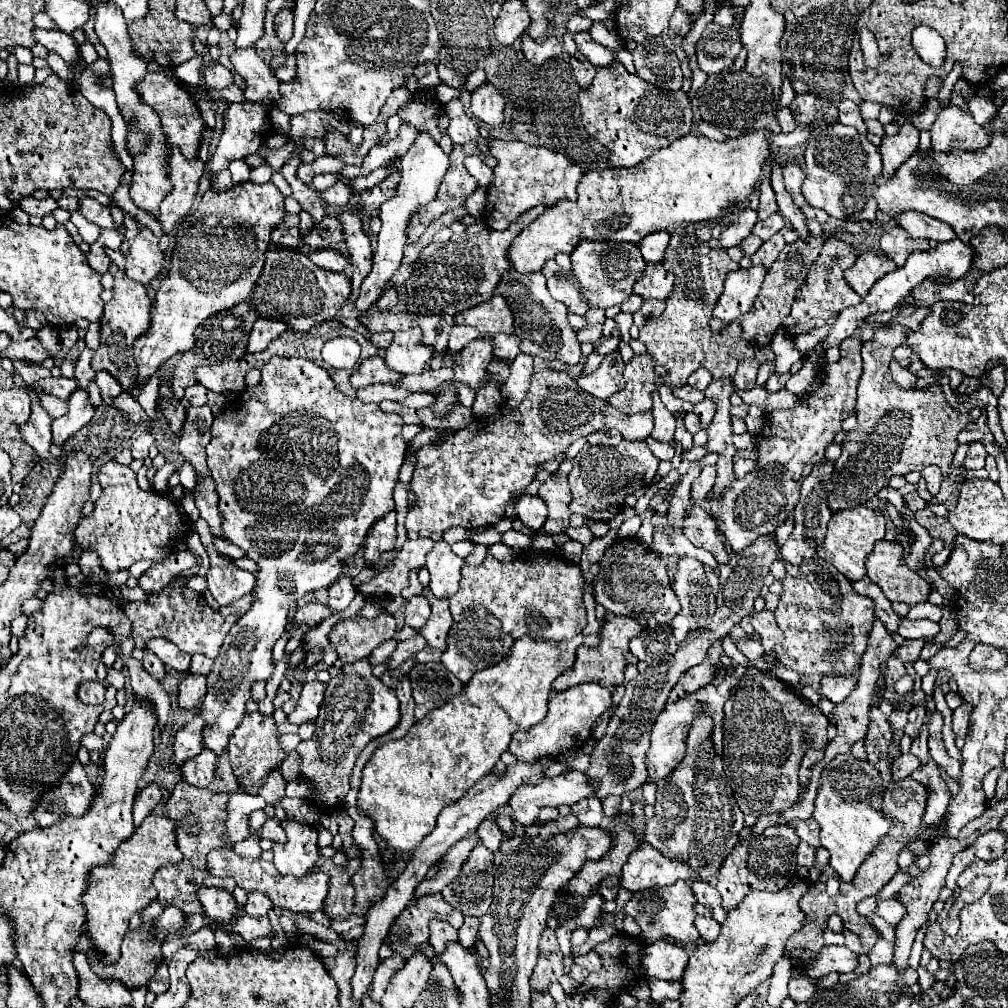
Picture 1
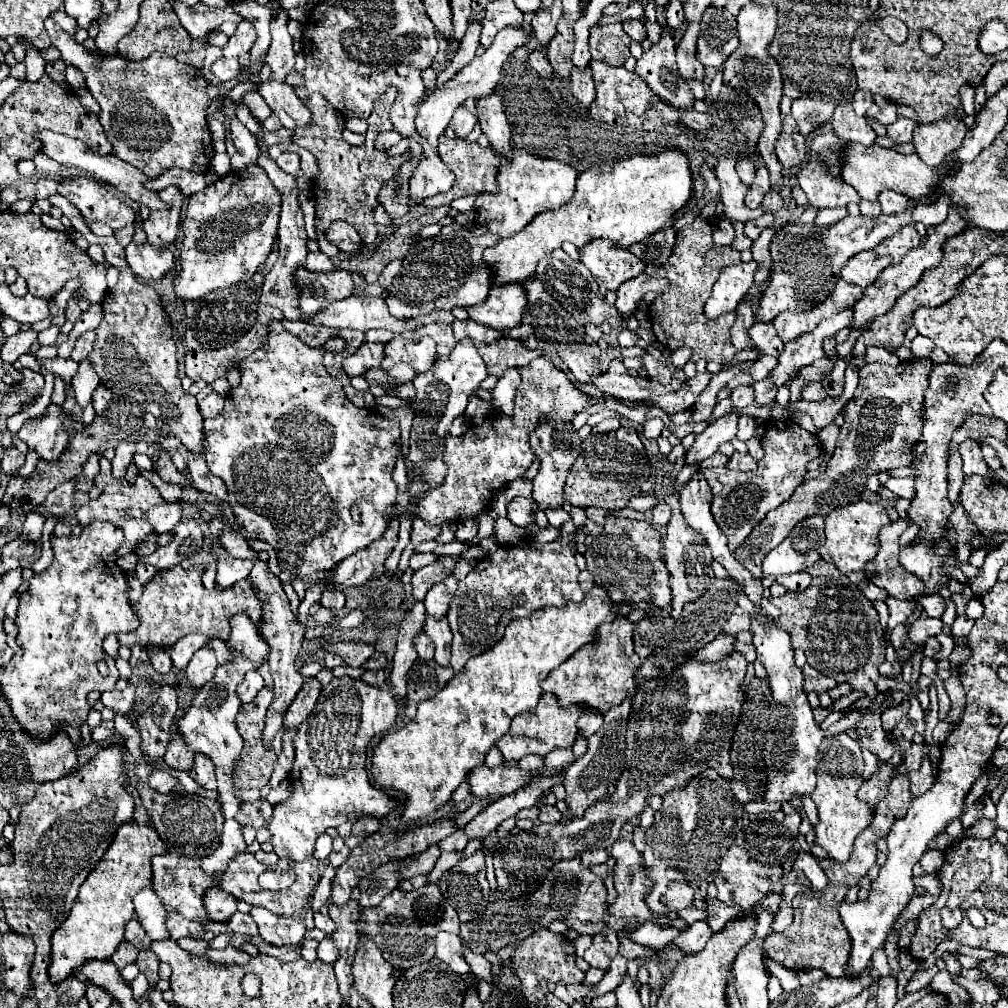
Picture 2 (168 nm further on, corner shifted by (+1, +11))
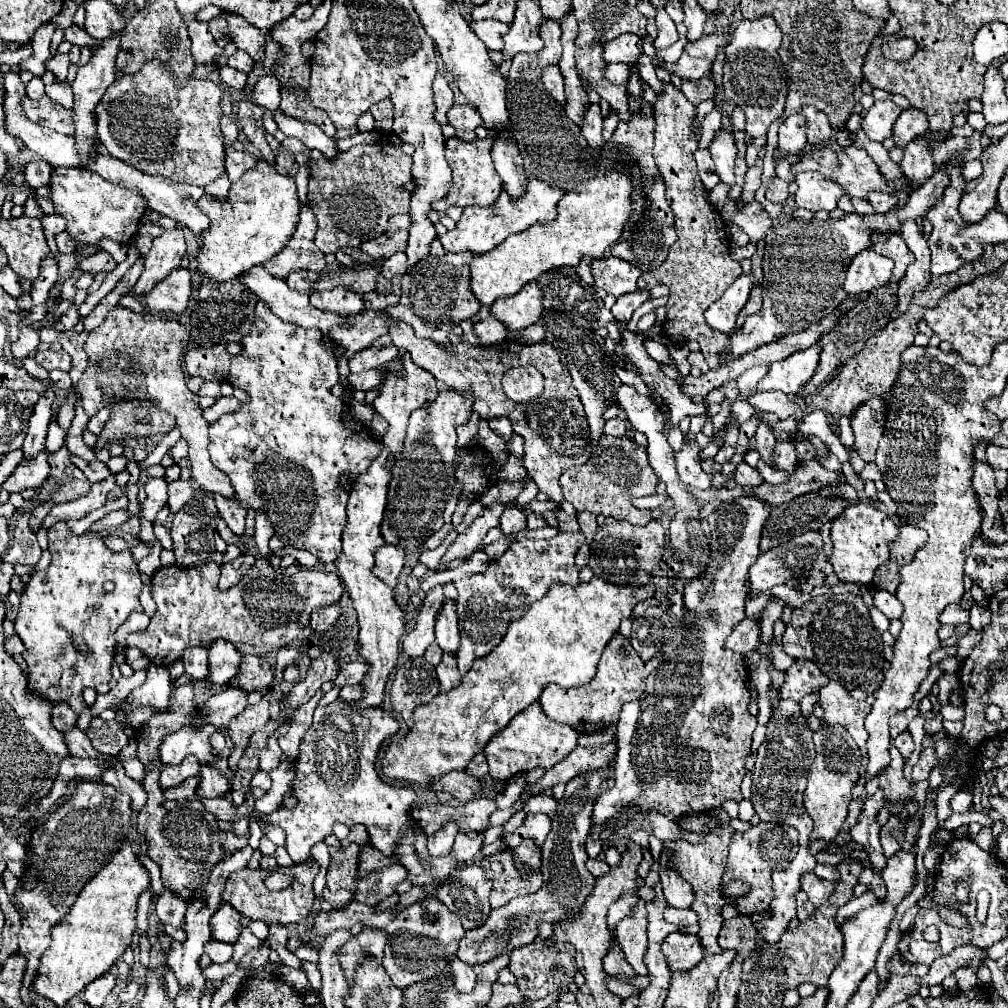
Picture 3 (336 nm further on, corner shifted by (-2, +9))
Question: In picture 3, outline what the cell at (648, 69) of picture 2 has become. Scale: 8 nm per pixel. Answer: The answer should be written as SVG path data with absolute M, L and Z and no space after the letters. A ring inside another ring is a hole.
M664 83L664 89L656 95L654 103L654 159L666 183L668 203L674 211L674 229L678 233L678 241L670 247L670 261L666 259L666 263L658 269L644 271L654 271L656 283L664 283L670 289L662 333L671 341L698 341L706 363L716 369L724 363L722 351L730 349L730 335L712 331L704 321L704 311L724 293L724 289L728 289L730 281L734 281L734 277L738 277L742 269L740 263L734 261L728 253L728 235L720 213L706 201L706 187L700 181L694 161L694 151L700 143L700 135L694 133L696 129L692 125L694 117L696 105L690 105L684 93L672 83Z

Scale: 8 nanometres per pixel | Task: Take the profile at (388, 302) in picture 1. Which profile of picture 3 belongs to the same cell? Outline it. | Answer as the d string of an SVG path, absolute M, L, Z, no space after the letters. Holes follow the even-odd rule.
M394 253L392 257L388 257L382 265L381 274L384 279L392 279L396 275L404 275L406 273L406 253Z

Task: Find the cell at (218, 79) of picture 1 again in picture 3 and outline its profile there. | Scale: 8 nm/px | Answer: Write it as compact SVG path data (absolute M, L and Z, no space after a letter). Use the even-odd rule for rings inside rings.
M224 65L224 67L220 67L220 75L222 75L222 79L224 79L230 87L234 87L234 89L238 89L238 91L242 91L242 89L246 87L248 75L242 73L242 71L238 71L238 69L232 69L232 67Z

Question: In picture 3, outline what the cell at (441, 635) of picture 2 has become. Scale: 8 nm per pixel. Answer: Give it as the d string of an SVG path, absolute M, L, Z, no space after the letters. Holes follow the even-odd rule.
M444 653L440 665L436 667L438 681L440 681L440 691L450 691L460 685L460 671L456 667L456 657L452 653Z

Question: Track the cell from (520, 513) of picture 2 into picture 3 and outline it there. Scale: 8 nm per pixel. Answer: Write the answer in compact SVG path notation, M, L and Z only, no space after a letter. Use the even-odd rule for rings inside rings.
M508 505L500 517L500 527L504 533L520 533L526 529L526 513L514 505Z

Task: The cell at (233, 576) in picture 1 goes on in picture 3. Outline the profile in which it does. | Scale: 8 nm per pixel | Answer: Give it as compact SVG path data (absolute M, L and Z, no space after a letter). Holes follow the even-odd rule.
M240 555L238 559L234 561L228 561L222 565L222 575L220 575L220 583L218 587L220 589L230 589L234 587L238 581L242 581L242 577L246 575L246 571L254 565L256 557L254 555Z

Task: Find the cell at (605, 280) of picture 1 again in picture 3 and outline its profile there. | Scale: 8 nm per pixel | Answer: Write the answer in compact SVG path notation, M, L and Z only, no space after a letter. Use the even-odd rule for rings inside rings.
M612 255L594 259L590 263L590 269L594 275L594 285L614 297L636 291L638 289L636 281L642 275L642 271L638 267L634 267L628 261L622 261L618 257L612 257Z

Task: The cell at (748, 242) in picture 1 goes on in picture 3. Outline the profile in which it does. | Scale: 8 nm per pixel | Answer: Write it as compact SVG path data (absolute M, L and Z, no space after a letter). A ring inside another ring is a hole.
M726 201L724 215L726 215L726 221L736 223L750 237L752 243L758 243L760 239L764 239L766 231L772 227L770 215L758 201L744 205L742 211L734 211L732 201Z

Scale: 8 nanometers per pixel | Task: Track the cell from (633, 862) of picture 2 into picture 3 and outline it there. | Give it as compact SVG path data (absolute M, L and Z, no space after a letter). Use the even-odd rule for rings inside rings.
M644 899L632 907L632 911L616 925L616 937L622 945L626 961L634 967L638 975L646 975L644 953L647 951L647 911Z

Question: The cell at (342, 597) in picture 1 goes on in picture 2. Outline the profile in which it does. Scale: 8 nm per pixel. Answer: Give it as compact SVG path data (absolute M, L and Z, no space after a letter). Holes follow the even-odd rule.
M325 589L319 603L321 603L321 607L325 607L325 609L339 611L339 609L345 607L345 595L343 595L341 591L335 591L335 589Z

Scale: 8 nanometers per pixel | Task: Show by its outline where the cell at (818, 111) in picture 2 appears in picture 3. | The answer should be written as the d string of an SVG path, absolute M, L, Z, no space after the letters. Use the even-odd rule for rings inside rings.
M808 105L800 113L806 117L806 135L808 135L810 145L818 145L830 137L832 125L830 125L828 117L824 113L820 113L820 109L814 109L812 105Z

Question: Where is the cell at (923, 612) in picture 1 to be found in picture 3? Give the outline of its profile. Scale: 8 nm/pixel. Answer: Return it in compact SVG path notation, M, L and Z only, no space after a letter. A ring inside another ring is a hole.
M948 605L944 611L942 611L942 617L940 617L940 623L968 623L968 611L962 609L960 605Z

